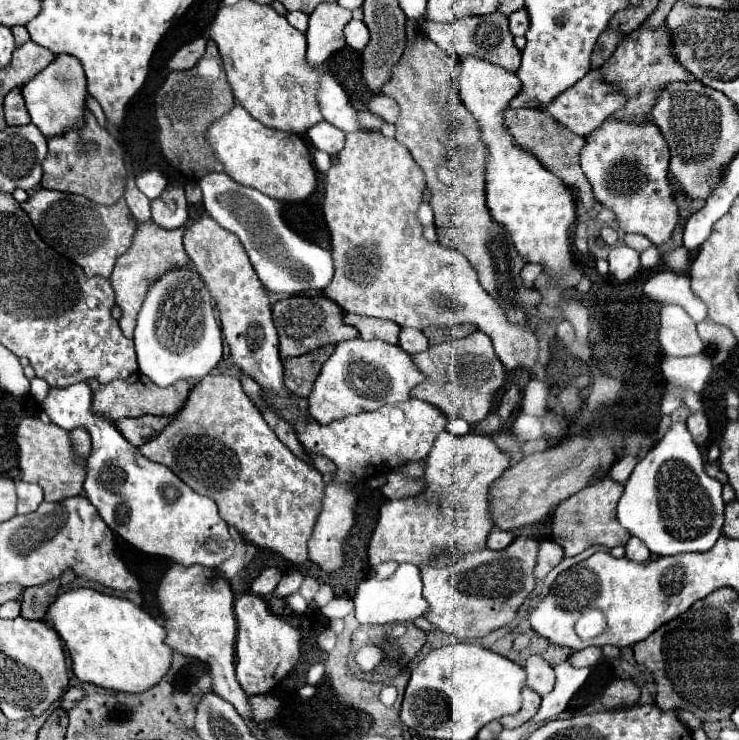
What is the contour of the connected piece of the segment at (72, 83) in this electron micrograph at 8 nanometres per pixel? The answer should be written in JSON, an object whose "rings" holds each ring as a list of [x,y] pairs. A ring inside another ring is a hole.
{"rings":[[[58,55],[44,71],[40,71],[32,81],[22,87],[26,109],[32,117],[32,123],[42,131],[46,139],[68,133],[70,129],[80,129],[86,119],[86,75],[80,61],[72,55]]]}

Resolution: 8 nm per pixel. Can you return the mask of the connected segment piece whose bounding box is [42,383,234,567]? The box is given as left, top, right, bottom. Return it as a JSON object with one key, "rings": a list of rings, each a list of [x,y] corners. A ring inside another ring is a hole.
{"rings":[[[76,383],[70,387],[50,387],[48,397],[42,401],[42,409],[48,413],[52,423],[63,429],[71,431],[86,427],[92,435],[92,453],[86,461],[84,491],[104,523],[138,551],[168,557],[186,567],[218,567],[222,561],[232,557],[234,541],[226,521],[218,515],[216,503],[210,497],[192,491],[166,465],[146,459],[110,421],[92,415],[90,403],[90,387],[86,383]]]}

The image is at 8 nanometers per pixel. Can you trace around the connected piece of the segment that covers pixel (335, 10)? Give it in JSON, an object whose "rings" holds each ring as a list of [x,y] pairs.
{"rings":[[[322,3],[314,9],[306,31],[310,65],[322,65],[332,53],[346,45],[342,31],[350,19],[352,13],[338,3]]]}

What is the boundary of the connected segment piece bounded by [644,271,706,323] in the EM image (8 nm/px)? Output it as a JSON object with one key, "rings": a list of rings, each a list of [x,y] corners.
{"rings":[[[674,271],[654,273],[644,283],[644,295],[658,303],[682,305],[696,323],[706,319],[706,305],[692,293],[690,277],[686,273],[674,273]]]}

